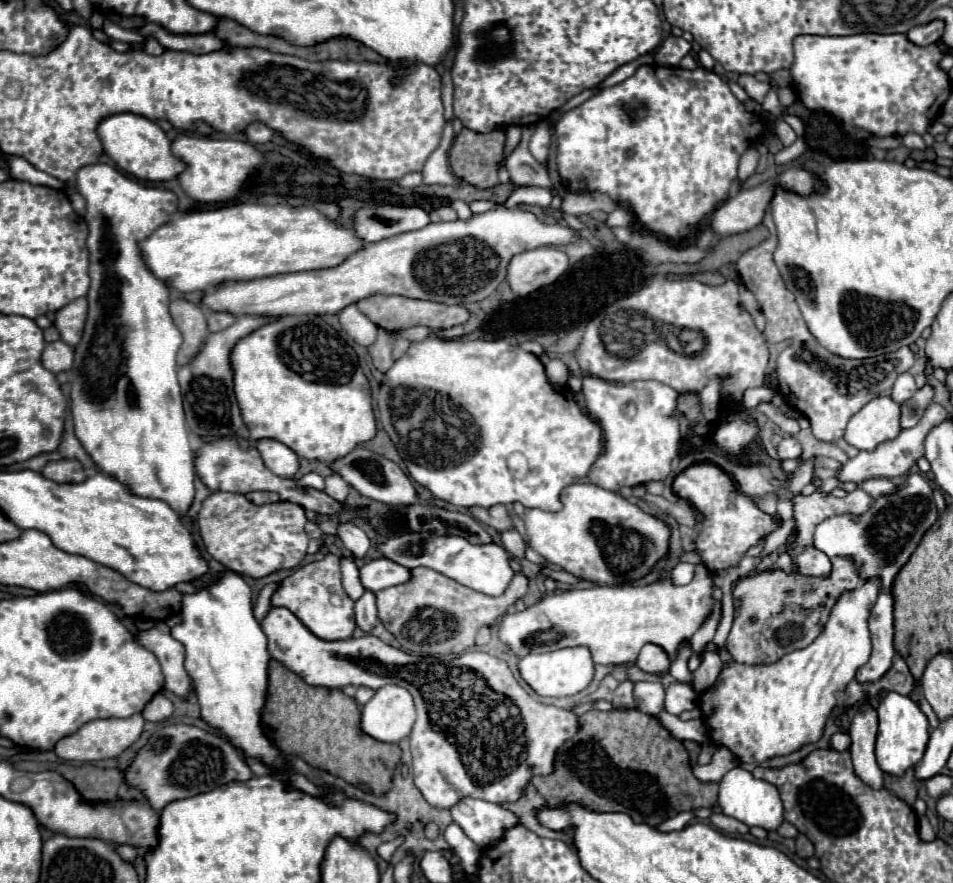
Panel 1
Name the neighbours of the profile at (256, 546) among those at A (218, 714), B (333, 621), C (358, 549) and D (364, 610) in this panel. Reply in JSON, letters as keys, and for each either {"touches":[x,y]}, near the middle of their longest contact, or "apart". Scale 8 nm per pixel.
{"A":{"touches":[234,571]},"B":{"touches":[296,568]},"C":"apart","D":"apart"}

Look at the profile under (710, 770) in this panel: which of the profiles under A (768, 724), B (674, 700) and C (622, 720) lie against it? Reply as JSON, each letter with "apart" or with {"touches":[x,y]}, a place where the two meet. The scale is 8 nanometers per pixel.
{"A":{"touches":[728,749]},"B":"apart","C":{"touches":[700,779]}}

